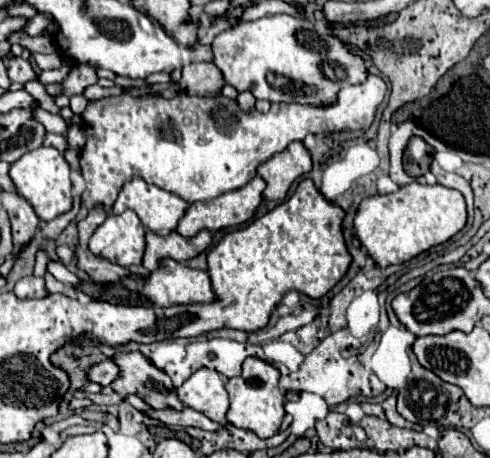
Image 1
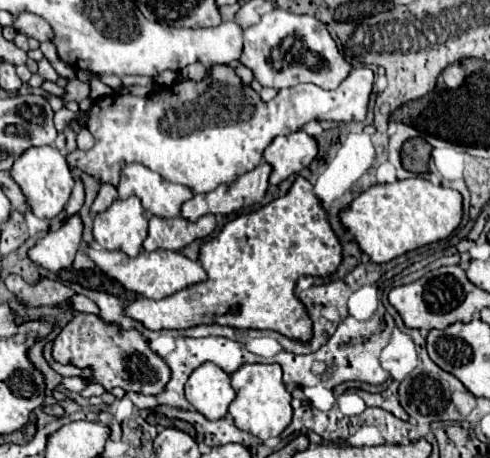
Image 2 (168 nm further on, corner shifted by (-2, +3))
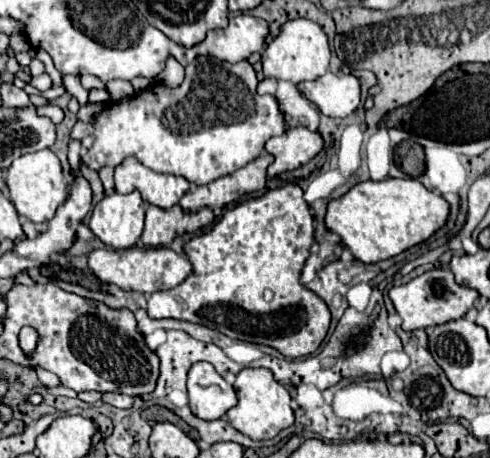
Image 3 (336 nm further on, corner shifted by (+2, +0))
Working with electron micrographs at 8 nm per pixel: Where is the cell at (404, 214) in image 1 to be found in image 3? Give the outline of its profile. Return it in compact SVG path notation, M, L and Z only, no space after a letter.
M385 178L381 182L357 182L347 194L329 200L325 226L341 236L351 254L365 262L381 262L433 236L449 218L449 204L443 196L427 190L415 178Z

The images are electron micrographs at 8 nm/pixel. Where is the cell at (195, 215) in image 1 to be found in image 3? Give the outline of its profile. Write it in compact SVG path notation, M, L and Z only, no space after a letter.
M263 152L259 158L249 162L247 166L235 170L233 174L227 174L223 178L217 178L205 186L191 186L189 192L181 198L179 206L183 210L195 212L203 206L207 208L223 208L231 202L237 202L241 196L249 192L257 192L265 188L265 174L267 166L273 162L273 156Z

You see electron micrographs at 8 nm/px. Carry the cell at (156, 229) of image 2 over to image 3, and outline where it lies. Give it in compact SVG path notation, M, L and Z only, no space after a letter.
M147 206L143 244L145 246L167 246L177 234L195 232L213 222L213 210L201 208L197 212L185 212L181 206L173 206L169 210Z

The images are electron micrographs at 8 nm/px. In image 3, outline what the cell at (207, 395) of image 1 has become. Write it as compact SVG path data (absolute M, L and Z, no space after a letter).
M195 362L189 370L189 406L203 420L217 420L237 404L231 384L227 384L209 362Z

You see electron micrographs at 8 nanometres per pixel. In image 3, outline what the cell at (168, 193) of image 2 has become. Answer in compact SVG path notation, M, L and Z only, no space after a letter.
M129 156L115 168L115 190L119 194L139 190L149 204L171 208L189 190L189 182L183 176L153 172L137 158Z

